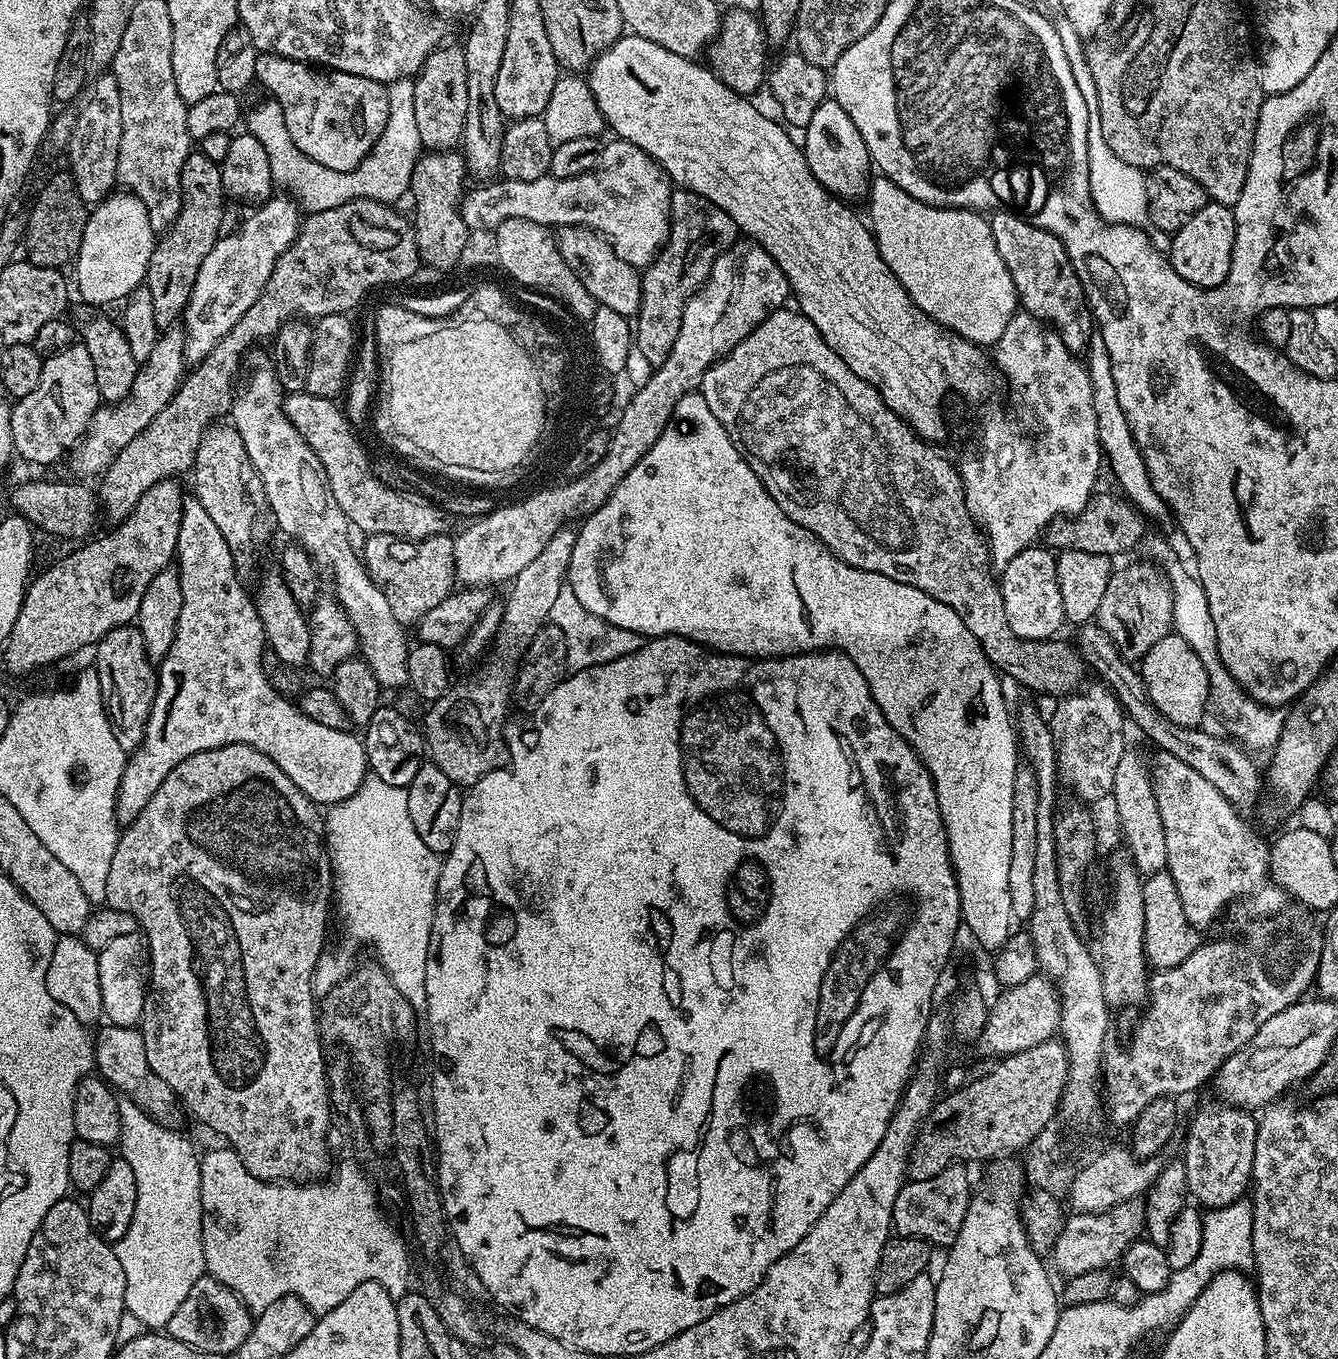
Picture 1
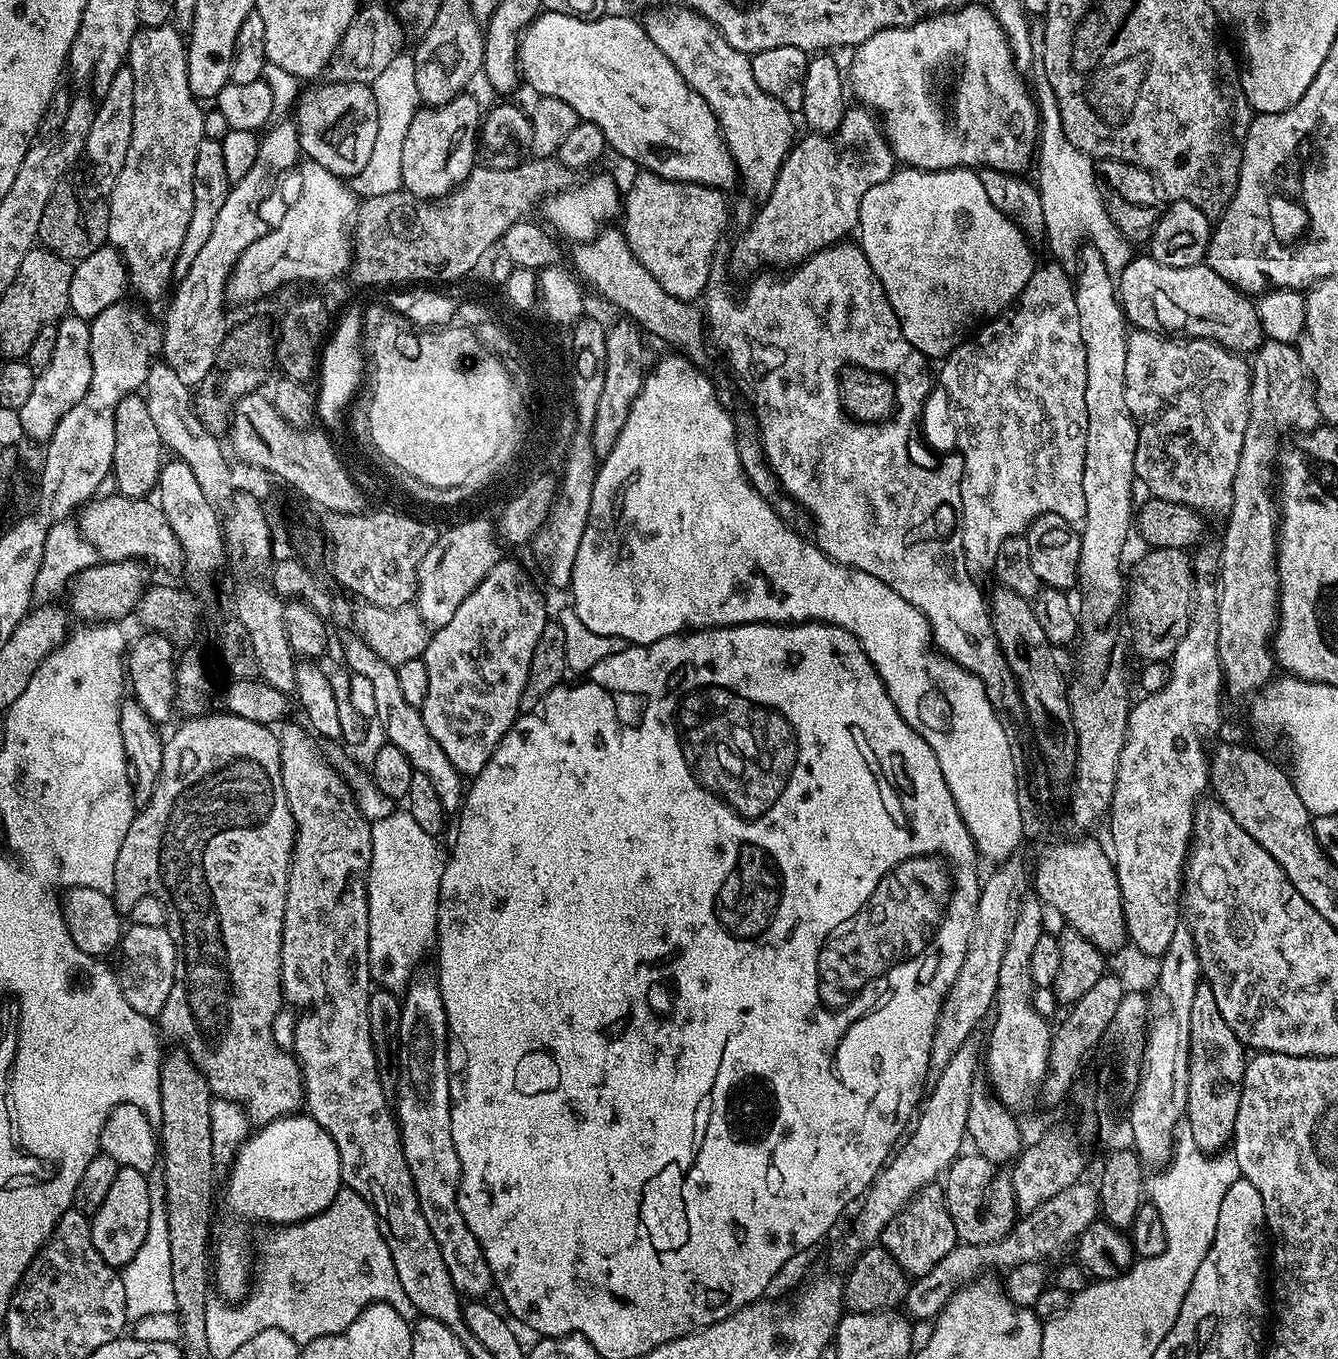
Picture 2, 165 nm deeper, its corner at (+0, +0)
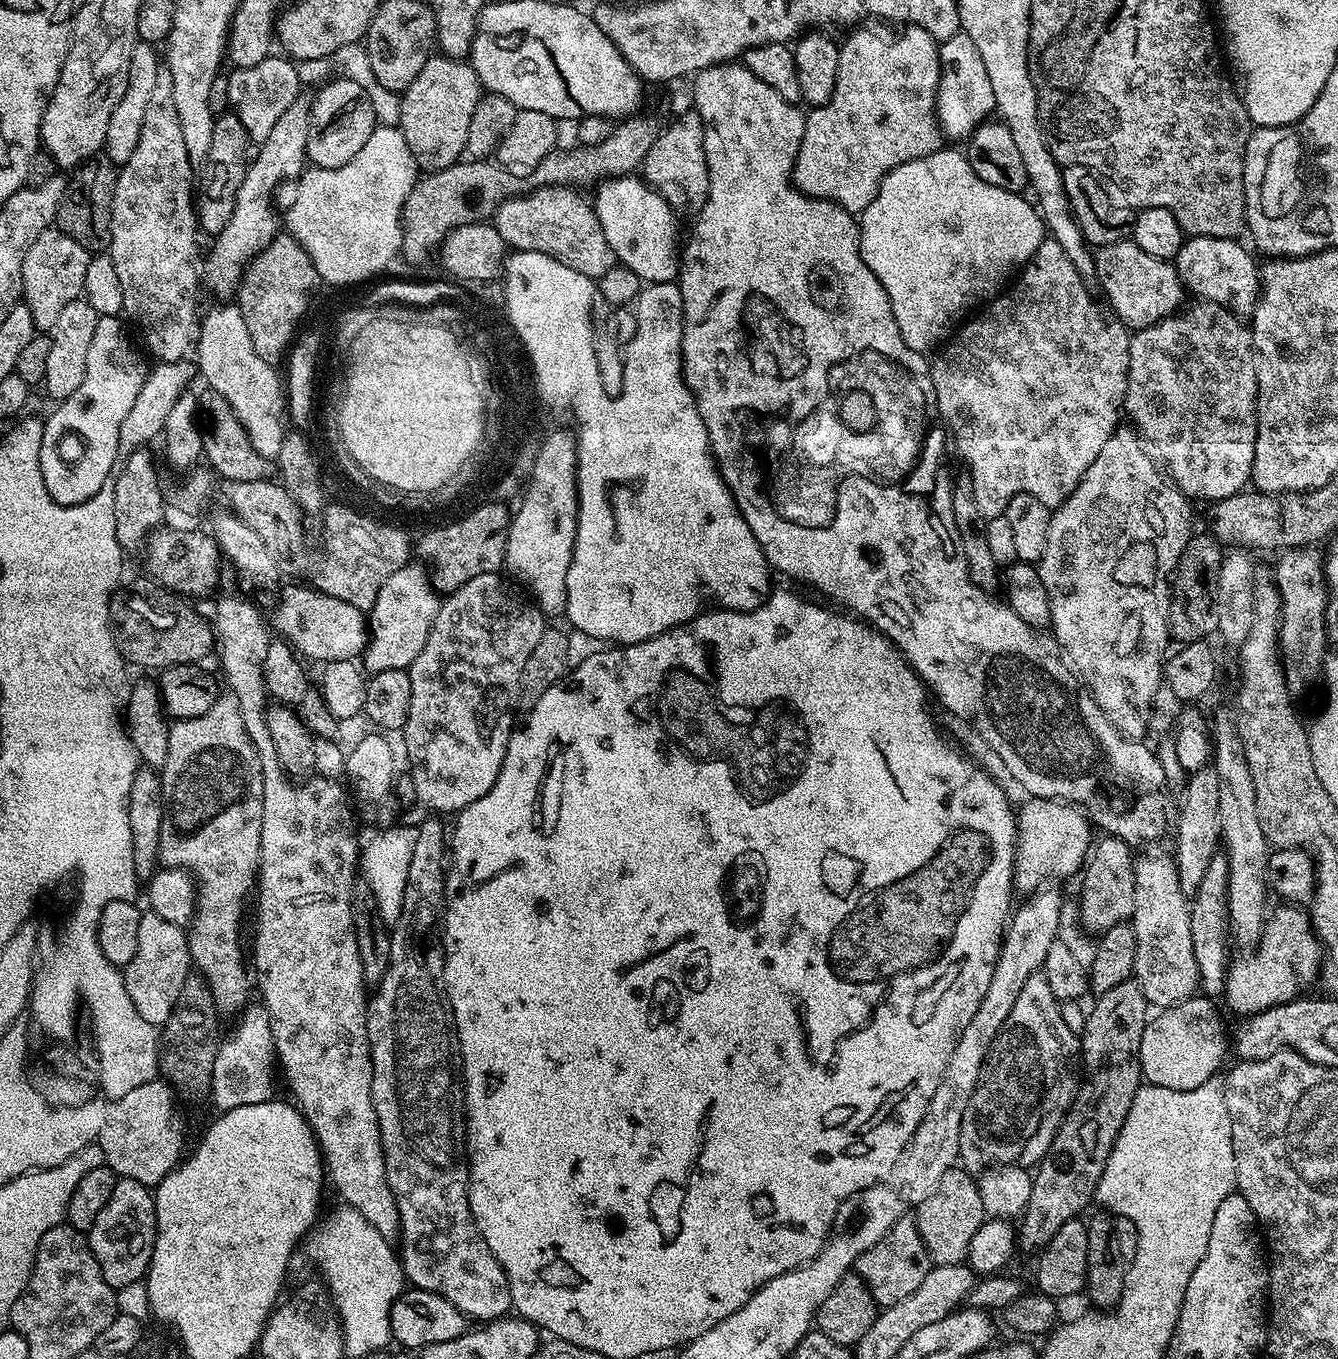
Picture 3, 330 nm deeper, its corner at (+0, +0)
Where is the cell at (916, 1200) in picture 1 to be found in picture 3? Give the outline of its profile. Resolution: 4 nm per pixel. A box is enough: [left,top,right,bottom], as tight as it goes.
[854,1215,933,1309]

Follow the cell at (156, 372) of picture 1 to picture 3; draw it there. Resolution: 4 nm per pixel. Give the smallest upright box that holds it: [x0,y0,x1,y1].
[202,95,312,298]

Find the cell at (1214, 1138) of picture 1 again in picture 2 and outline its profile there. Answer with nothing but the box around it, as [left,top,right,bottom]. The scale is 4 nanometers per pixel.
[1186,982,1245,1154]

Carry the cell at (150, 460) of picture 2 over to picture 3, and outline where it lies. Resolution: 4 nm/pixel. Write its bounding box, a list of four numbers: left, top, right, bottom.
[114,446,166,550]

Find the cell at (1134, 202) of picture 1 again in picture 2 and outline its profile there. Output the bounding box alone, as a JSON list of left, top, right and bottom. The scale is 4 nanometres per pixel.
[1036,113,1133,278]

